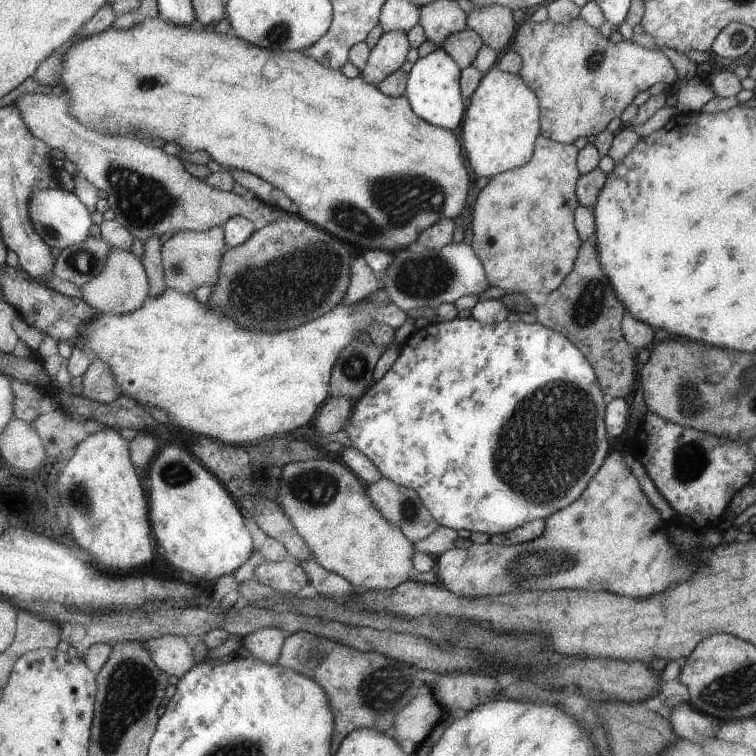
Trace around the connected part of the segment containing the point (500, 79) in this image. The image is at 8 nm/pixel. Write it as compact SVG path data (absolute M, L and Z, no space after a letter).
M492 66L469 99L462 128L464 148L477 177L492 179L502 172L527 164L535 153L535 143L542 131L539 98L519 74L503 72Z

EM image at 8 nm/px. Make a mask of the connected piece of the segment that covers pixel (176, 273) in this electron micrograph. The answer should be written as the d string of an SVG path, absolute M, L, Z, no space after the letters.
M223 226L213 227L208 231L187 229L174 233L161 246L163 276L167 288L190 295L200 286L214 287L221 276L221 259L226 247L226 230Z

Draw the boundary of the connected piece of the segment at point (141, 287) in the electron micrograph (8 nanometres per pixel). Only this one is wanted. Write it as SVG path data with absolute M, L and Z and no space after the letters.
M112 249L109 253L107 264L102 273L84 284L82 299L96 308L100 313L109 313L110 315L124 315L138 311L148 300L150 296L150 278L147 276L147 270L132 252Z

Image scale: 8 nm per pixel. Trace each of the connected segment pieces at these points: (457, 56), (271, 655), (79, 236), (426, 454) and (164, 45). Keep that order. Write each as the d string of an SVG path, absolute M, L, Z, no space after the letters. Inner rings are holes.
M469 27L454 35L448 36L442 49L459 65L461 70L474 63L483 41L480 36Z
M262 628L242 638L242 645L260 661L275 664L286 638L286 634L278 628Z
M58 187L33 191L27 203L27 212L35 232L52 249L64 249L84 241L90 235L90 227L94 224L90 212L76 197L74 191L66 191Z
M473 317L459 318L446 323L430 323L407 338L400 346L400 356L394 365L378 382L358 400L353 412L344 426L352 440L352 446L360 450L382 474L382 477L395 484L414 489L420 501L427 506L431 516L442 527L453 530L483 532L490 535L502 535L528 522L548 519L561 509L573 504L587 490L591 480L599 472L608 454L608 436L604 428L604 400L596 377L594 366L584 357L578 348L558 332L542 324L525 324L522 321L487 324Z
M159 17L148 18L142 25L134 25L129 30L117 30L110 26L102 33L74 44L66 52L65 70L56 89L60 91L62 88L66 88L71 97L69 113L84 125L96 127L103 133L125 133L128 127L137 127L141 130L139 137L152 138L161 144L176 143L181 150L207 151L211 159L223 168L242 170L264 181L269 181L300 207L298 215L302 216L304 221L318 224L339 240L344 240L359 249L379 249L390 254L403 251L406 246L423 234L422 230L427 231L428 226L438 224L438 220L452 218L454 221L459 217L468 198L470 174L462 158L462 146L452 131L436 127L424 121L422 117L418 117L406 96L385 96L375 85L369 84L360 76L346 77L340 70L327 68L326 65L319 64L301 51L273 52L249 44L236 36L232 38L227 34L206 32L202 26L175 26L164 23ZM390 174L392 174L392 196L394 196L392 216L390 216Z

